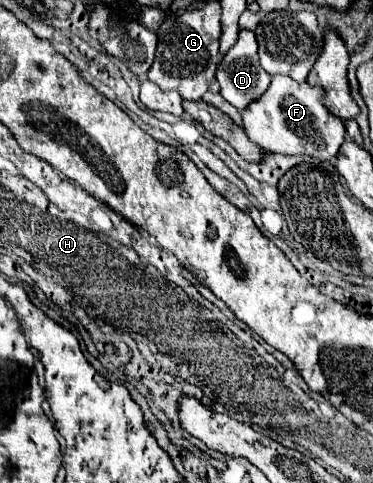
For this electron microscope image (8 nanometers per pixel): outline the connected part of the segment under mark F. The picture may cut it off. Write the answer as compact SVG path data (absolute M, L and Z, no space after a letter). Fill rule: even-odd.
M273 76L263 98L251 102L251 106L241 112L241 118L247 136L263 152L309 154L319 160L331 160L345 140L345 122L323 106L323 88L309 86L307 82L299 84L287 76Z

